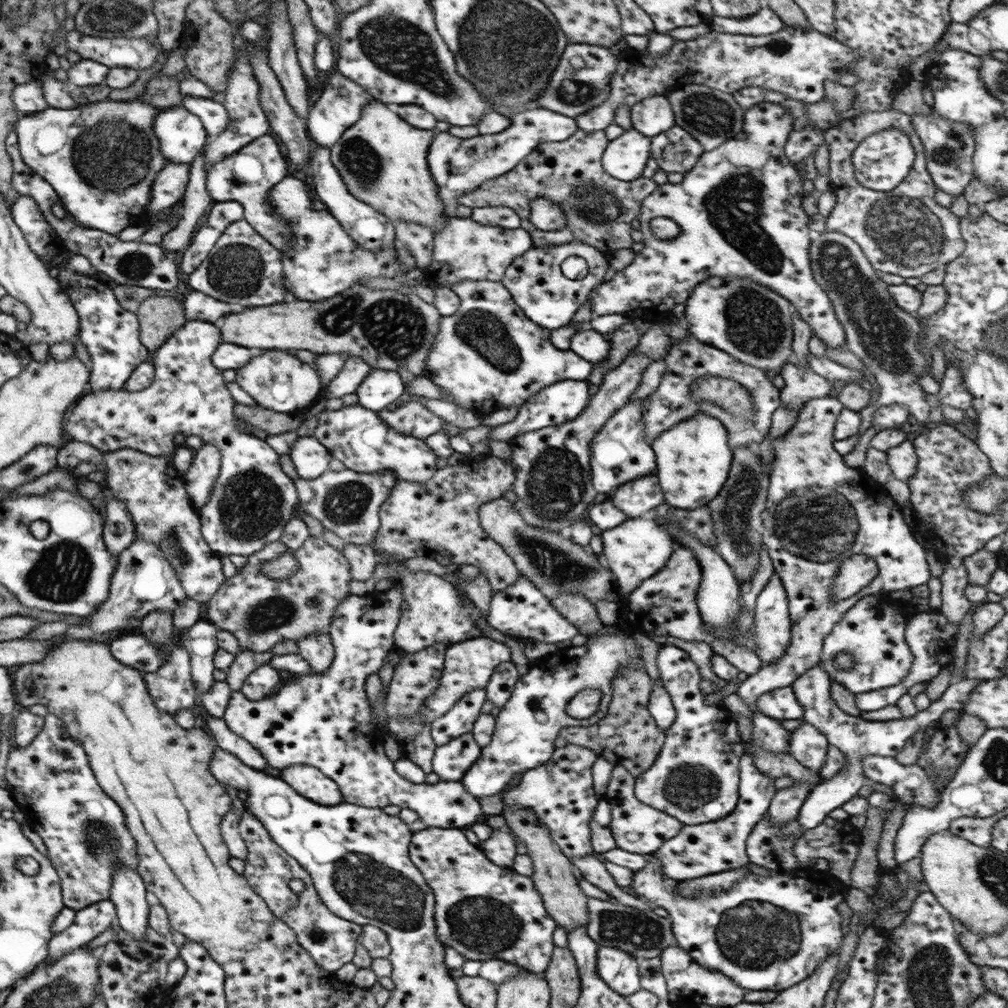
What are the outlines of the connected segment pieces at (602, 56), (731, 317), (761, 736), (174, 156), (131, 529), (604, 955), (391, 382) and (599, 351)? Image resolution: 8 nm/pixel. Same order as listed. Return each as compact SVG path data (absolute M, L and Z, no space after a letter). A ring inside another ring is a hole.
M569 42L562 53L558 66L553 69L552 80L550 80L548 88L536 100L536 106L576 118L576 116L588 112L592 107L604 104L611 91L611 82L618 61L618 56L609 48Z
M712 277L694 287L685 302L683 316L691 324L688 329L699 341L713 346L740 362L751 365L764 372L774 371L780 374L780 367L793 359L793 306L791 302L749 278Z
M755 711L752 721L752 739L746 742L748 746L759 746L770 752L789 753L791 732L782 727L782 721L776 720L761 712Z
M182 106L160 109L155 120L162 154L167 164L190 164L198 158L210 139L199 115Z
M112 499L104 503L107 522L104 529L104 541L110 547L111 554L118 556L135 541L135 524L126 510L126 503Z
M599 946L597 966L600 979L618 994L627 998L641 989L637 959L629 952L611 946Z
M376 369L366 376L355 394L358 395L358 405L378 412L388 405L394 406L404 393L404 382L398 372Z
M580 329L571 340L571 351L592 364L606 358L610 353L610 349L609 335L605 336L592 329Z

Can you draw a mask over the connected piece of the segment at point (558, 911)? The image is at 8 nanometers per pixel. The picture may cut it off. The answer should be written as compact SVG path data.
M506 805L501 812L505 818L507 828L509 828L514 837L522 840L526 845L526 855L532 858L534 866L531 875L534 887L542 896L545 910L551 921L558 926L564 927L570 932L574 927L584 925L588 922L588 900L583 890L578 886L578 881L572 872L571 860L562 854L560 848L552 842L547 826L541 823L537 814L532 809L513 808L512 805Z

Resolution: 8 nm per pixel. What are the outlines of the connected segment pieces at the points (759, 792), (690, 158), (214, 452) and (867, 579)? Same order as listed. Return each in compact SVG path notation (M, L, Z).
M750 749L739 760L740 784L739 801L736 808L722 819L699 825L683 825L675 838L667 840L656 850L654 857L658 857L662 864L662 872L666 878L678 882L698 879L710 874L722 873L733 869L742 869L750 860L746 853L747 839L755 824L767 814L772 797L776 794L774 777L765 775L756 765L755 756Z
M674 125L670 130L651 137L651 154L658 164L659 170L667 173L680 172L680 174L686 174L704 155L704 149L690 133L687 133L678 125Z
M204 443L194 453L192 466L184 481L191 503L199 512L204 506L208 506L208 500L212 496L221 466L221 452L218 446Z
M853 554L843 560L833 582L831 603L853 597L872 582L878 571L876 561L865 554Z

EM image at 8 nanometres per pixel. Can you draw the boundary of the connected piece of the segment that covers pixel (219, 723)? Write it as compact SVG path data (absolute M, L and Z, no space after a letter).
M203 712L204 720L208 730L212 731L217 746L222 750L229 752L239 758L246 766L250 768L264 771L267 760L263 757L261 752L258 752L248 741L244 740L241 736L234 734L223 717L215 717L208 712Z

